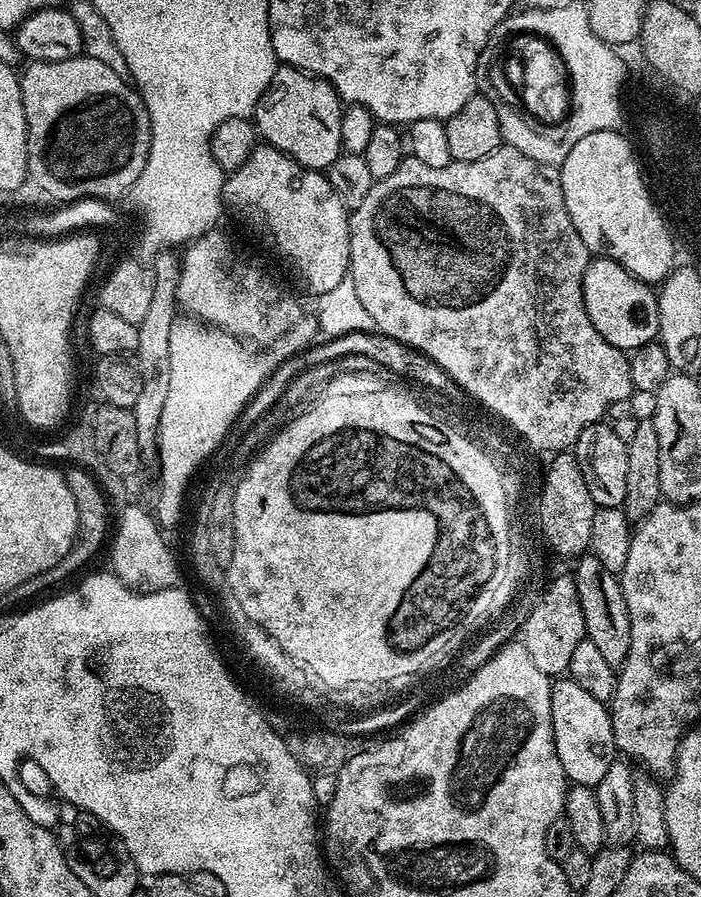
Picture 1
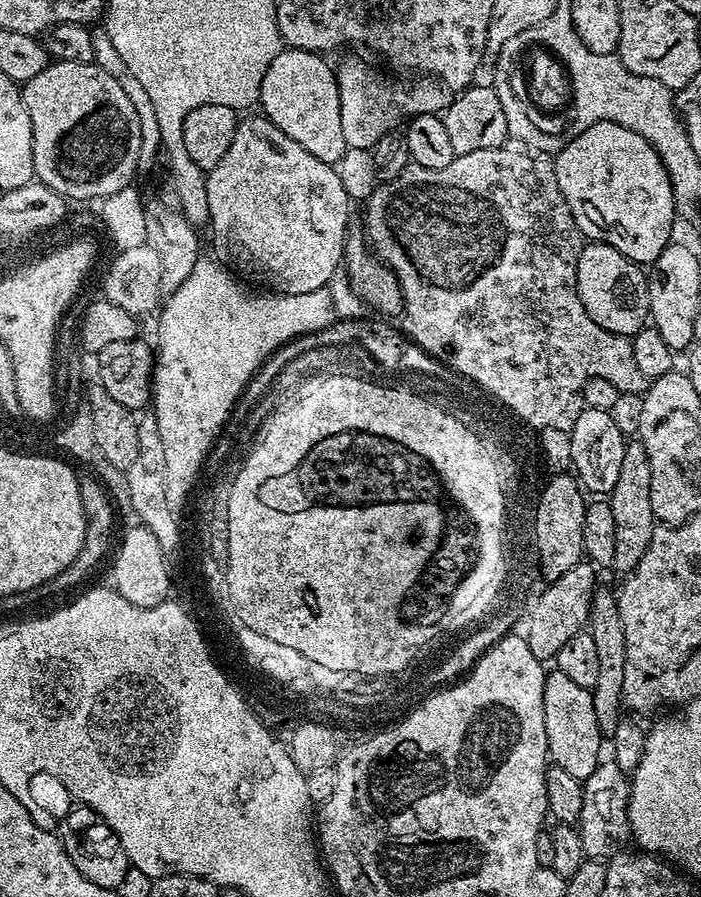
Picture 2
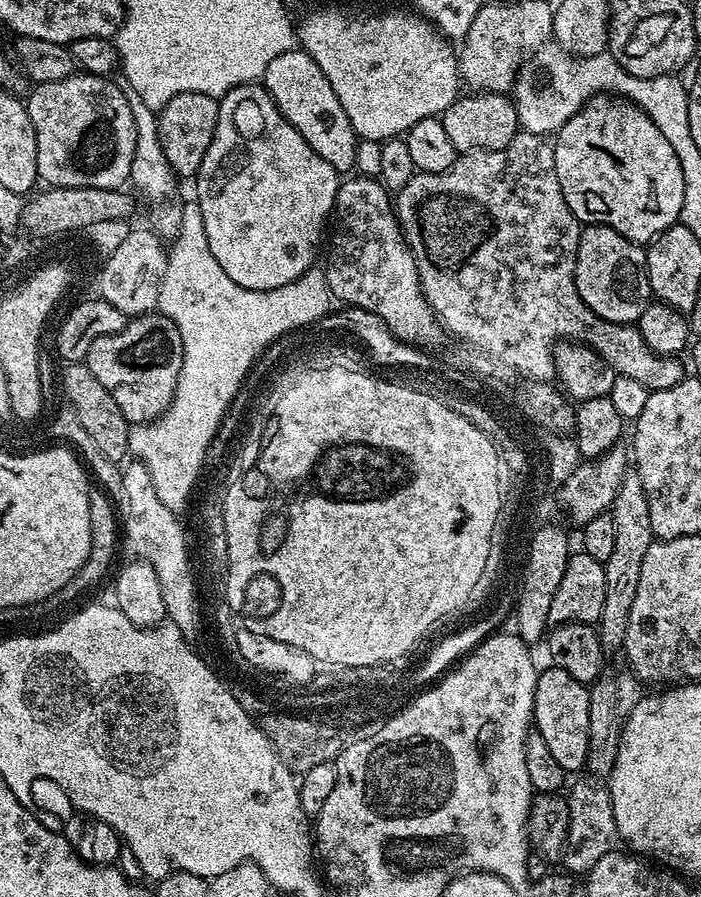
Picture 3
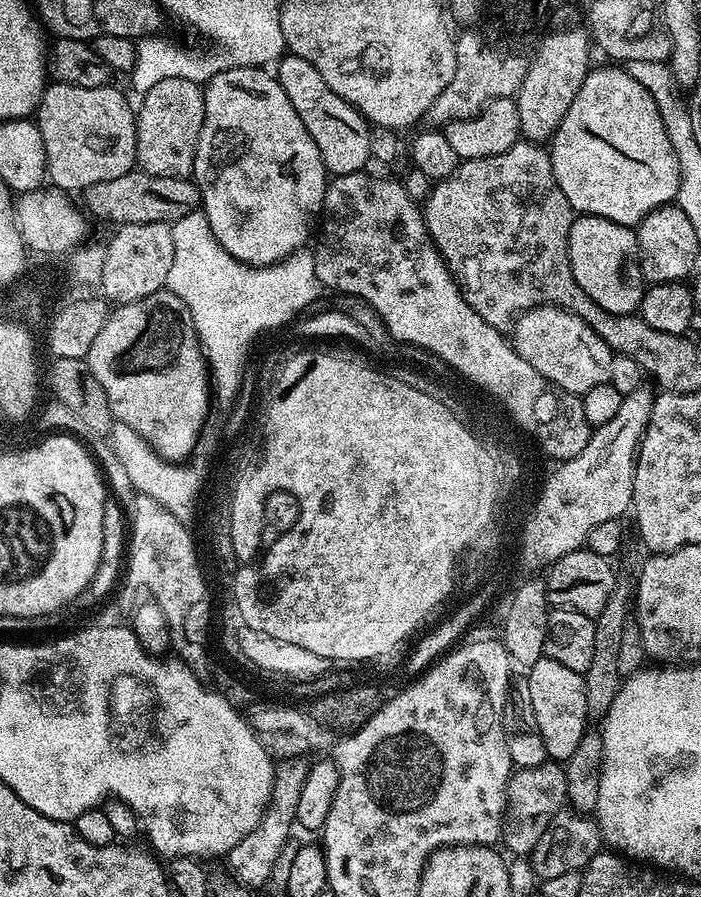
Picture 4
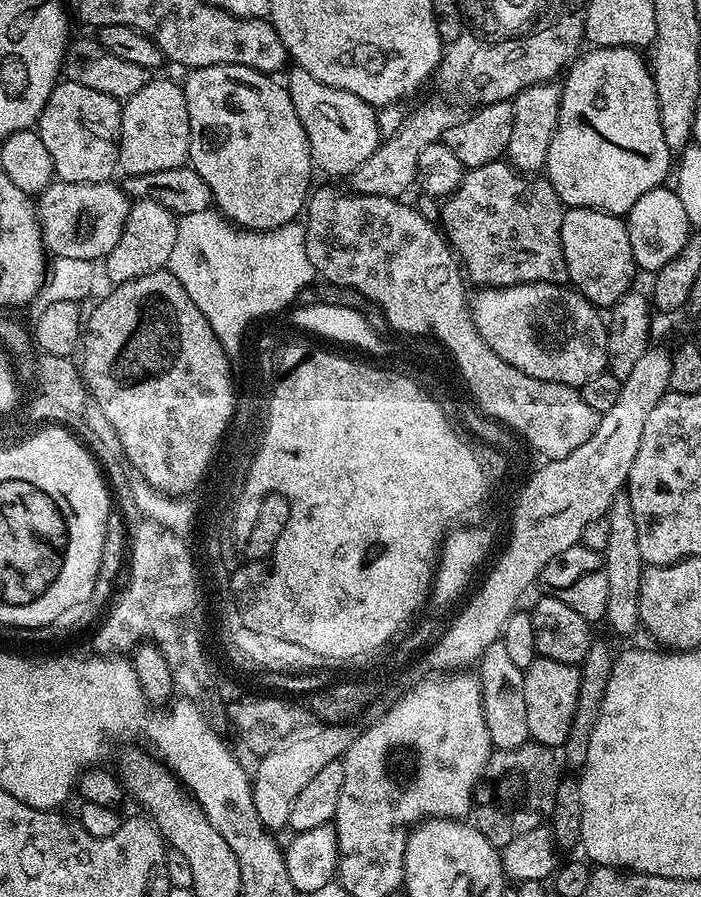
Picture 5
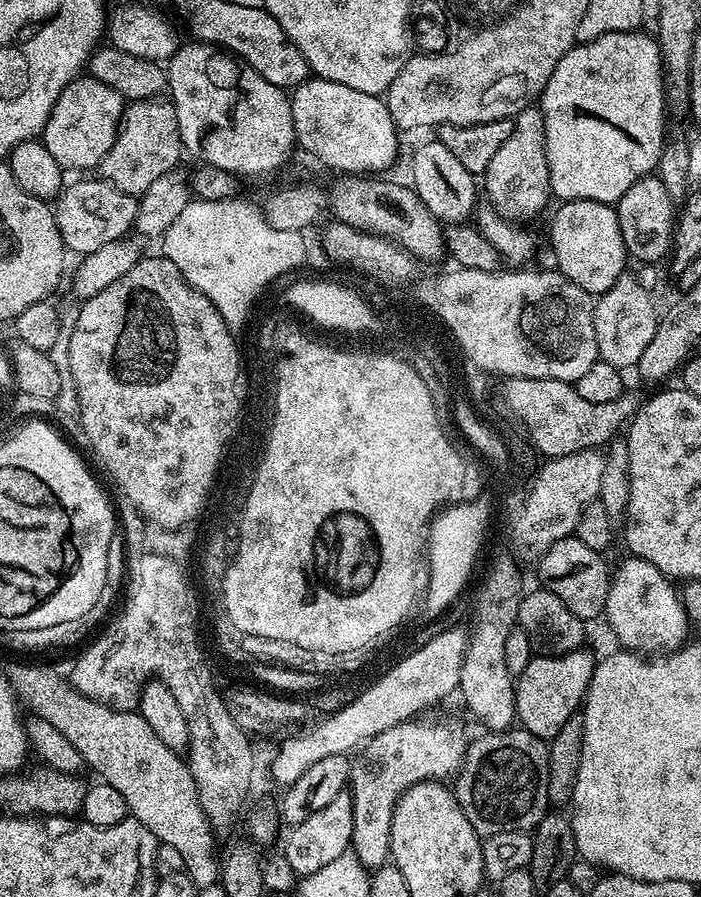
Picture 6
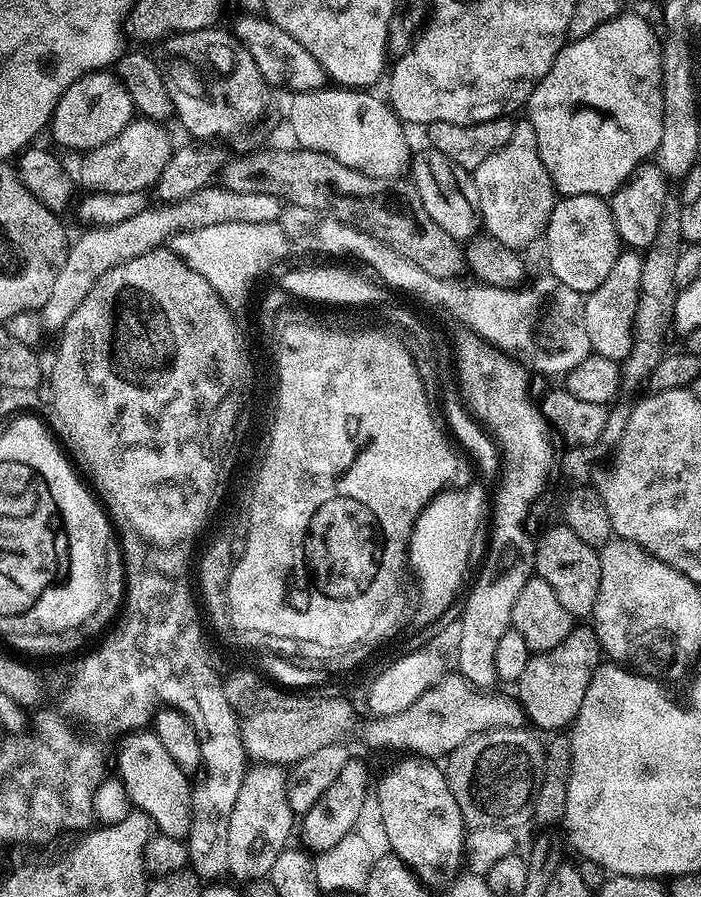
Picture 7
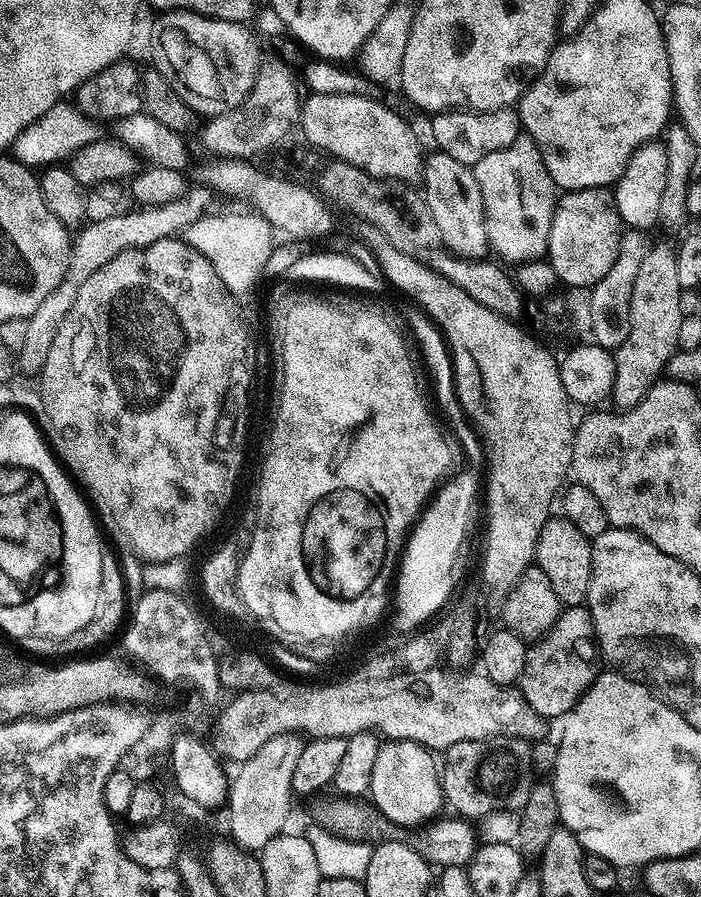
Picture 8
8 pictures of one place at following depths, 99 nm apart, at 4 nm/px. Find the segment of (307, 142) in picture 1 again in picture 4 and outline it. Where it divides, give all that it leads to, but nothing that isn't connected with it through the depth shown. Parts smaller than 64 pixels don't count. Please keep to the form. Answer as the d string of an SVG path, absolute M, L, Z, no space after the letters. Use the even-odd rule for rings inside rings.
M291 54L285 55L275 65L274 75L279 80L282 90L286 90L294 110L298 110L298 118L302 118L302 126L306 126L310 138L314 138L314 146L318 146L318 154L322 154L322 162L329 173L332 176L345 176L351 172L361 171L365 167L364 163L369 163L372 155L370 150L372 133L363 114L354 106L350 106L350 102L338 98L338 94L334 94L334 90L330 90L330 86L326 86L326 82L322 82L322 74L318 74L318 70L314 70L314 66L310 66L310 62L306 62L306 58L298 58Z

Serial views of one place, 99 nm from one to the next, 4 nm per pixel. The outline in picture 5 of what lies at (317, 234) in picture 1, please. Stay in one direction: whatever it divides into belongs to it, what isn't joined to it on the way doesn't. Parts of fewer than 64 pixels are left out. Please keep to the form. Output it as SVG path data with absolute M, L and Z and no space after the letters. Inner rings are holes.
M237 64L193 68L185 76L182 87L190 114L188 164L210 186L220 215L237 228L253 232L293 223L305 211L314 165L306 130L298 122L287 87Z

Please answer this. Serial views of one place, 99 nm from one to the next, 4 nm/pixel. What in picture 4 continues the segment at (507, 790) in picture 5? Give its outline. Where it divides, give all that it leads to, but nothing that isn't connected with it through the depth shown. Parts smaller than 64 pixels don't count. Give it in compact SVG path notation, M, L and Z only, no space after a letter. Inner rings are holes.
M549 762L533 768L513 771L508 784L508 805L502 823L502 844L517 857L524 858L532 853L552 819L565 807L568 798L568 783L563 767Z

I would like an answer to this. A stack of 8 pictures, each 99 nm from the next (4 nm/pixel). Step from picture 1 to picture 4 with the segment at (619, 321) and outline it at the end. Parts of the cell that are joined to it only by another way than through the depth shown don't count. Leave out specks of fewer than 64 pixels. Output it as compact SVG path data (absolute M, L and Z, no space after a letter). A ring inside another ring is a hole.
M577 215L570 226L568 249L570 266L578 286L582 286L582 290L586 290L586 294L602 306L602 310L610 310L610 314L619 316L631 316L639 309L646 281L640 259L640 243L629 225L610 222L610 218Z

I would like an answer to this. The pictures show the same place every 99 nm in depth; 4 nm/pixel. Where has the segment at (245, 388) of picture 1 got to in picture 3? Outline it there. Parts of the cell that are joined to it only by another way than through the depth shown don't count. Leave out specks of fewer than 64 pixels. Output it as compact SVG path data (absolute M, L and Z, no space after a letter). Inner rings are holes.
M195 202L184 204L181 229L171 241L165 277L161 280L161 292L156 304L159 315L170 318L180 331L184 357L182 370L178 374L178 387L174 390L172 405L151 424L134 424L128 429L129 453L141 463L145 463L151 476L156 480L160 498L170 508L180 508L188 496L204 446L214 430L224 420L236 392L244 383L253 365L260 359L265 349L276 340L297 330L315 325L334 308L334 297L326 282L323 267L309 268L302 278L274 290L246 290L218 266L214 254L210 254L210 242L206 238L206 226L202 226L202 210Z

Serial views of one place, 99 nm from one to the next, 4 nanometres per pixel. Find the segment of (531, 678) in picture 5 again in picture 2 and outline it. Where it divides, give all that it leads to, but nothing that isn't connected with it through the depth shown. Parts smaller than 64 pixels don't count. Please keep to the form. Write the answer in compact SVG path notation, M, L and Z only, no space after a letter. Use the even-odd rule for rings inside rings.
M552 670L544 677L542 714L546 714L548 755L557 768L566 770L570 778L583 781L594 774L602 759L598 714L594 714L594 698L589 689L578 686L567 674Z

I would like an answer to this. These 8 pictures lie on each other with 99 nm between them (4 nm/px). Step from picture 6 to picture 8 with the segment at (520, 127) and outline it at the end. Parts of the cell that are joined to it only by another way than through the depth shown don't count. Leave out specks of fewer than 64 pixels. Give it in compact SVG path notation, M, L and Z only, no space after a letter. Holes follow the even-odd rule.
M521 134L510 142L510 146L494 150L494 154L486 154L486 158L475 164L474 171L478 190L482 190L491 251L497 252L501 261L509 260L512 266L541 259L548 250L558 189L542 162L542 154L534 138Z

